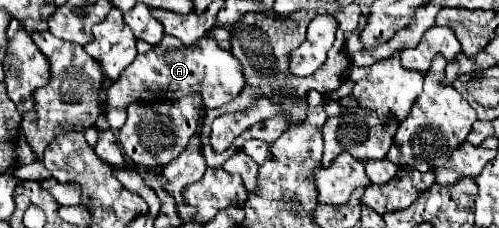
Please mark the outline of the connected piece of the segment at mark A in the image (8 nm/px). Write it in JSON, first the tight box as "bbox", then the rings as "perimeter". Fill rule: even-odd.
{"bbox":[107,36,245,130],"perimeter":[[[165,36],[157,48],[151,48],[145,56],[137,56],[129,64],[127,72],[119,76],[107,88],[107,120],[113,130],[119,130],[125,120],[125,108],[131,102],[167,102],[177,100],[179,96],[197,94],[203,98],[207,108],[219,108],[229,104],[245,88],[245,78],[241,72],[241,62],[227,50],[219,48],[213,38],[203,38],[195,48],[183,48],[173,36]]]}

